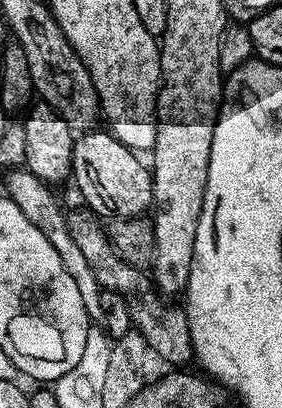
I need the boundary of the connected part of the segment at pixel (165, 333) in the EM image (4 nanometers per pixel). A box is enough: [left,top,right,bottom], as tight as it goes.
[68,210,194,366]

